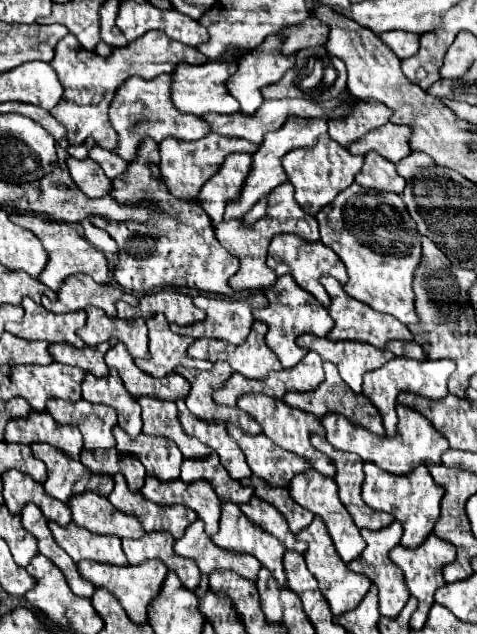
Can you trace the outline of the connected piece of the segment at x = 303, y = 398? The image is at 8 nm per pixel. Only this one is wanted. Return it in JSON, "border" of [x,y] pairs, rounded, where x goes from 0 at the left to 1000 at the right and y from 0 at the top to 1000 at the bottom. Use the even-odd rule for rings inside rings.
{"border":[[[681,571],[681,599],[673,603],[673,609],[665,609],[665,615],[648,615],[639,621],[606,618],[606,621],[597,621],[593,634],[614,644],[660,653],[665,659],[677,659],[681,650],[711,650],[711,653],[727,656],[740,669],[761,672],[761,675],[778,678],[782,685],[795,685],[795,688],[807,685],[803,669],[799,669],[799,653],[790,650],[790,644],[761,621],[740,621],[740,615],[732,615],[732,609],[723,609],[723,603],[715,603],[715,593],[706,590],[706,577],[698,577],[698,571]]]}

